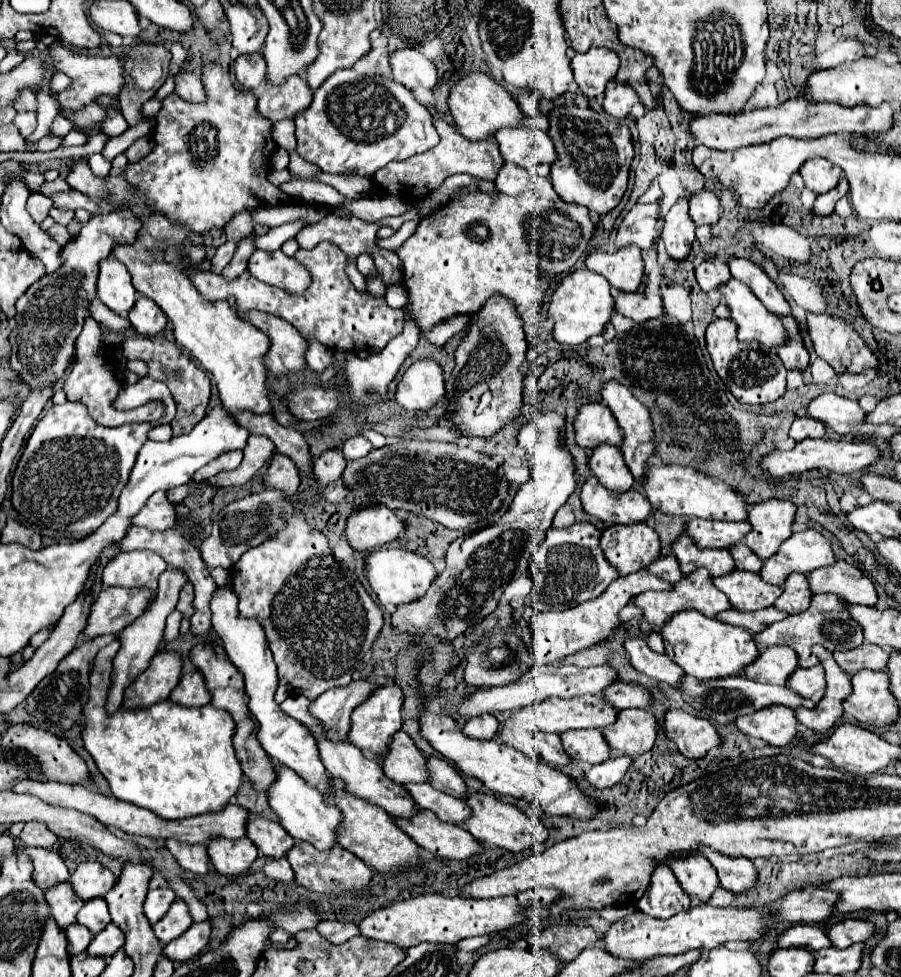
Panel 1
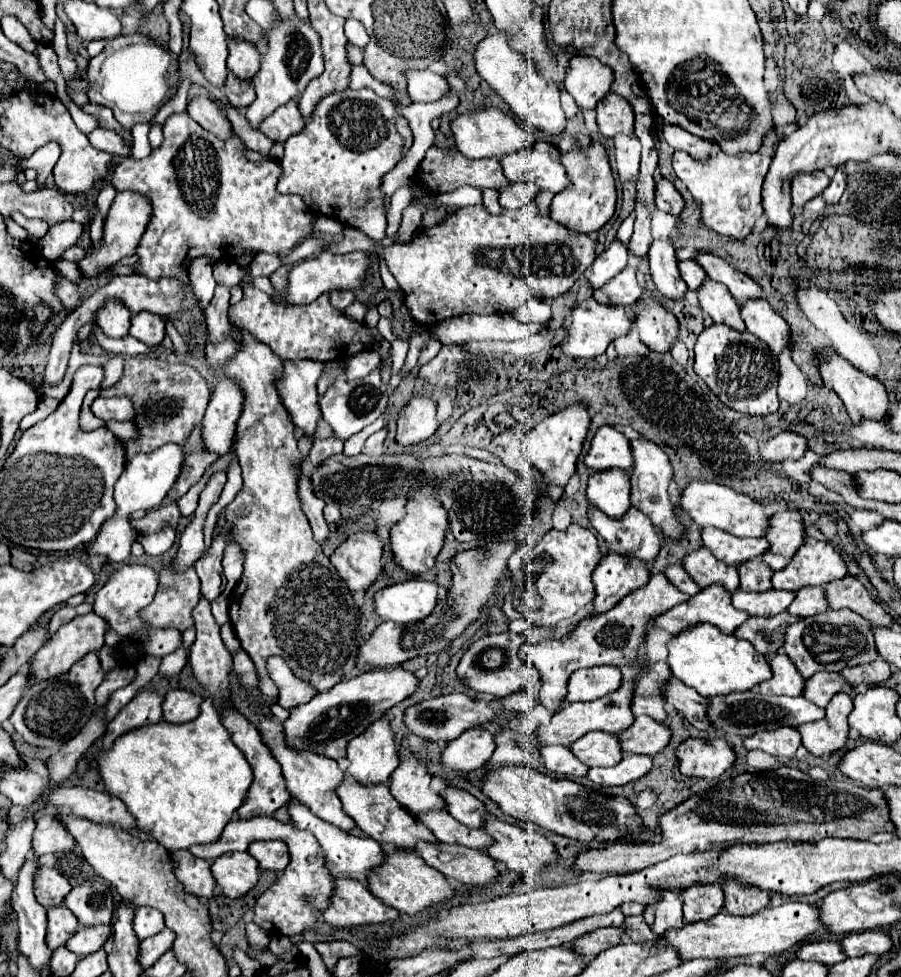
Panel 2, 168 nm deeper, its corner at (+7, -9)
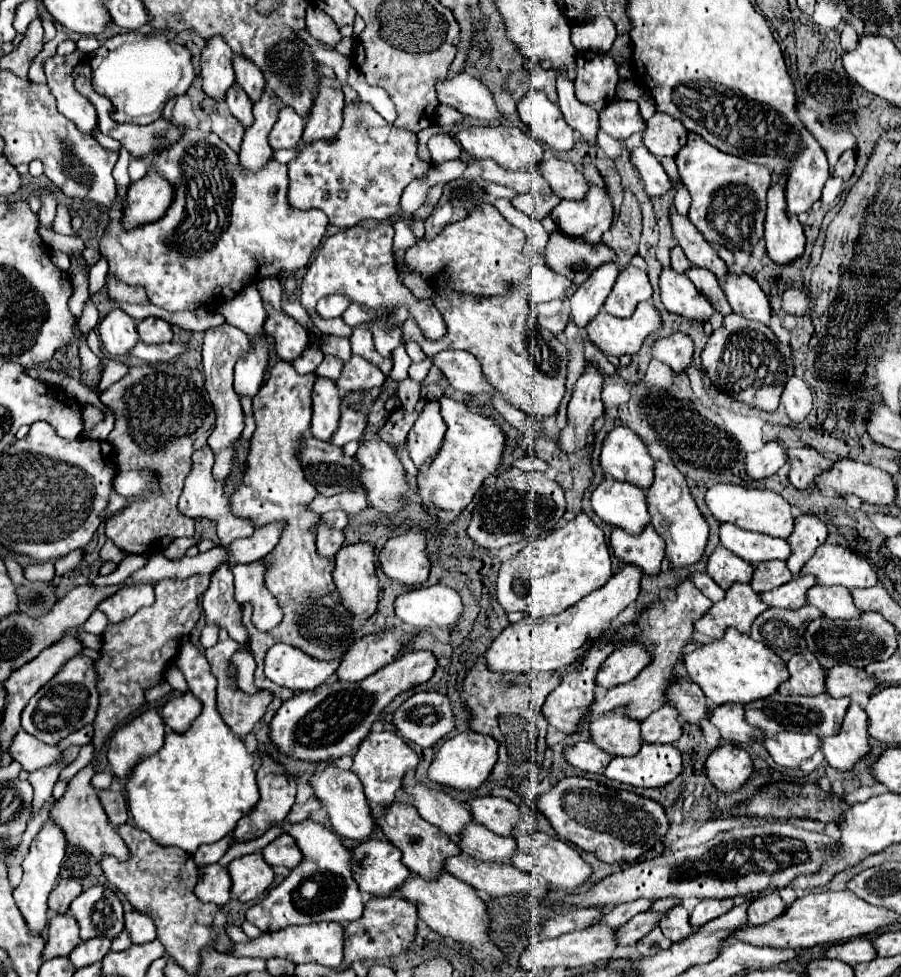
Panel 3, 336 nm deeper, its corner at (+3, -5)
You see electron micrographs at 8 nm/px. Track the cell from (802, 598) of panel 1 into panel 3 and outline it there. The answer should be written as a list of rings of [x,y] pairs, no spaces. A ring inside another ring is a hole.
[[[814,586],[810,592],[806,592],[806,602],[820,608],[824,616],[836,620],[836,618],[858,618],[860,610],[854,606],[852,596],[848,588],[844,586]]]

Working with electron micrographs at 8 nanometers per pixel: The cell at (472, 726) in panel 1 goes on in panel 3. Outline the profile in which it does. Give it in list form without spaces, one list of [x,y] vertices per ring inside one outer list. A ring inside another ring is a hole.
[[[464,730],[454,738],[448,738],[436,752],[434,762],[430,764],[428,778],[432,782],[456,788],[456,790],[476,790],[492,772],[498,758],[498,742],[490,736],[482,736],[474,730]]]

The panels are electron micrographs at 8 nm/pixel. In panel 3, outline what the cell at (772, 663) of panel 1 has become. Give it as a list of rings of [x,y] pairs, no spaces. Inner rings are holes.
[[[810,652],[794,654],[788,660],[788,672],[790,680],[780,684],[778,692],[800,696],[818,696],[824,692],[824,668]]]

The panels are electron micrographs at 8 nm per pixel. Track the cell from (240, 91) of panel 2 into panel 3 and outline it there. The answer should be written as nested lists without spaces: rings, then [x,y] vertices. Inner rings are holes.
[[[234,84],[228,92],[226,92],[226,106],[228,110],[242,122],[242,126],[250,126],[252,124],[252,100],[246,96],[246,92],[242,92],[242,88],[238,84]]]

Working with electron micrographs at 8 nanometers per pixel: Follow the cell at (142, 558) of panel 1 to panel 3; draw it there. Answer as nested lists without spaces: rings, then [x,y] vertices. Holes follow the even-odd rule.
[[[126,584],[114,596],[102,600],[102,604],[98,604],[98,610],[102,610],[112,624],[118,624],[134,616],[134,612],[138,612],[142,606],[150,606],[152,598],[152,584]]]

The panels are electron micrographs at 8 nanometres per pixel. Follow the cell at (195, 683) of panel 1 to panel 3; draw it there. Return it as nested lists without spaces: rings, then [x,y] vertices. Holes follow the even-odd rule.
[[[186,692],[180,696],[172,696],[164,704],[160,714],[170,730],[182,734],[192,726],[192,722],[198,718],[200,712],[202,712],[202,702],[192,692]]]

